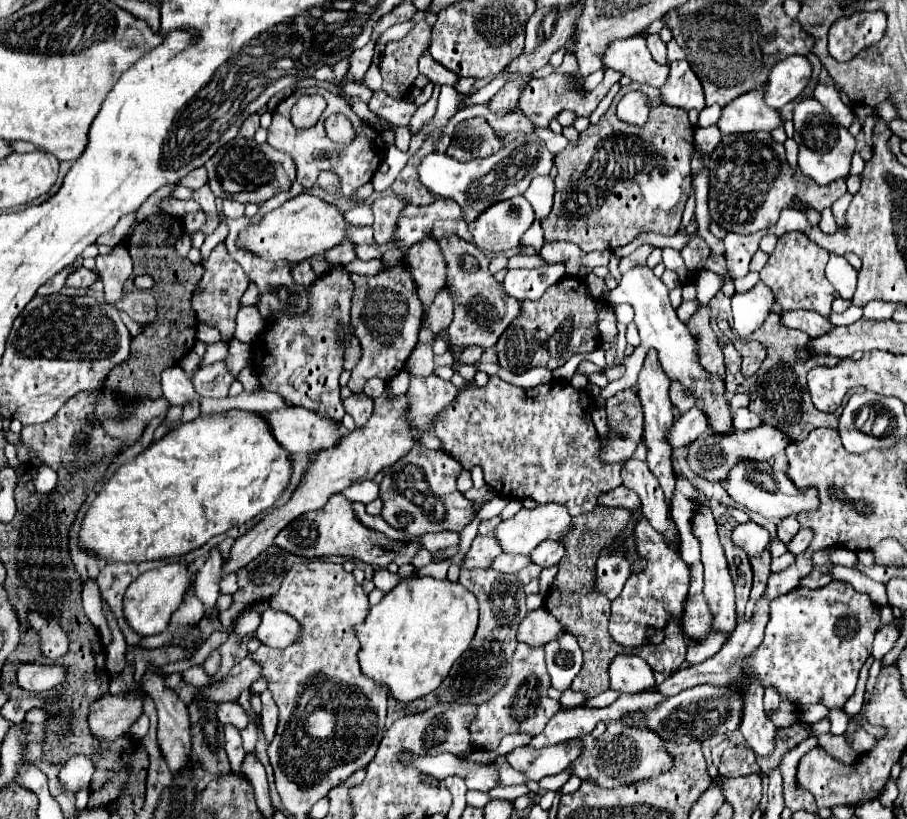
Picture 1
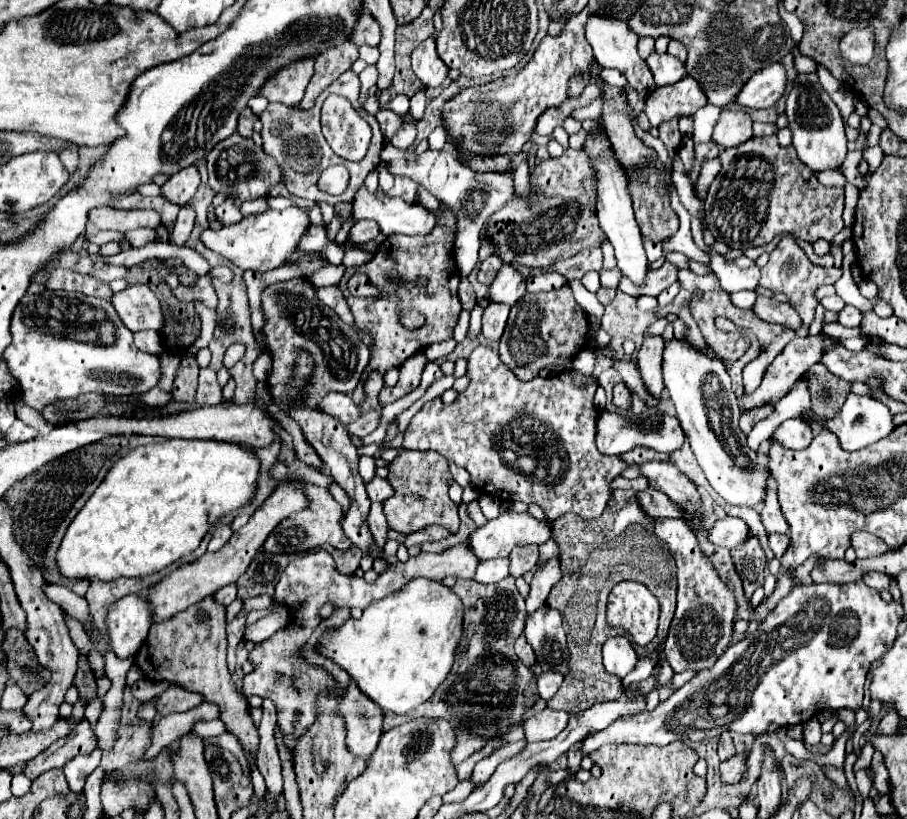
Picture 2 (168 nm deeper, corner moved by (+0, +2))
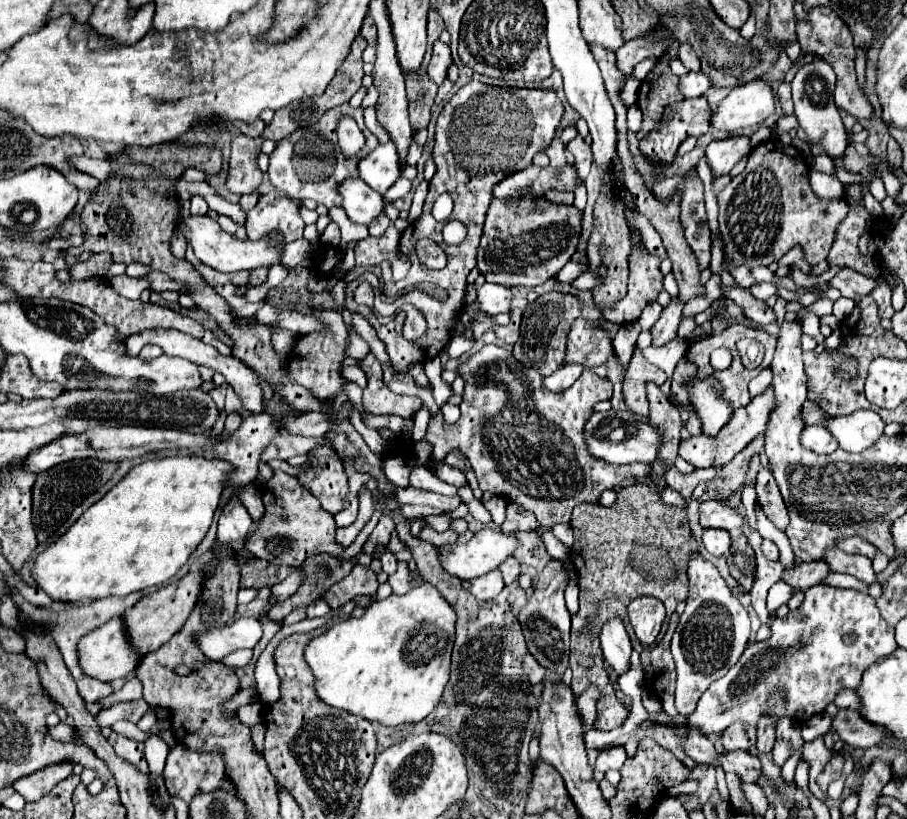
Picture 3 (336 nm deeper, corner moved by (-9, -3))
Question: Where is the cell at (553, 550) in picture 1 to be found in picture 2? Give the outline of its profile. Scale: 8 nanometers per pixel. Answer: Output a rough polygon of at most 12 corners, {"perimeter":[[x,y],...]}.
{"perimeter":[[538,545],[510,553],[510,575],[518,577],[536,567]]}

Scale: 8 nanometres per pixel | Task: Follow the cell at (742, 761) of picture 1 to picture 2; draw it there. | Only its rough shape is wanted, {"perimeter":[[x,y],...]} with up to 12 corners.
{"perimeter":[[728,733],[720,737],[718,755],[726,761],[736,755]]}

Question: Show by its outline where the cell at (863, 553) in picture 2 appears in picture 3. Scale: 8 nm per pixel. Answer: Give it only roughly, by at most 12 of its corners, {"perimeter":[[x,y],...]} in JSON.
{"perimeter":[[859,536],[839,538],[837,548],[847,554],[873,558],[877,552]]}

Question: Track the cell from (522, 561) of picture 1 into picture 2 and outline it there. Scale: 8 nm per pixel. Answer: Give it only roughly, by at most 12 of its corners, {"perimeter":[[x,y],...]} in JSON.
{"perimeter":[[506,559],[482,561],[474,579],[496,583],[510,575]]}

